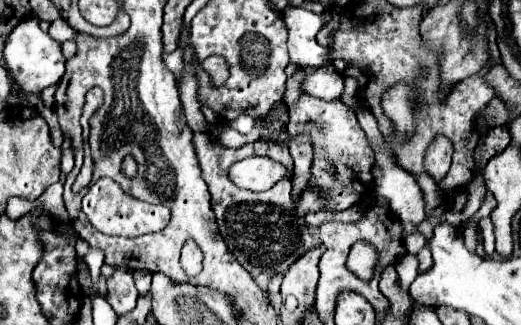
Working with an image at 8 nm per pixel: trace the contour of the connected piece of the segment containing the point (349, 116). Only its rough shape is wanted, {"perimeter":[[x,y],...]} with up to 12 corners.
{"perimeter":[[288,64],[288,136],[310,134],[310,190],[342,212],[372,190],[374,152],[342,102],[296,90]]}

